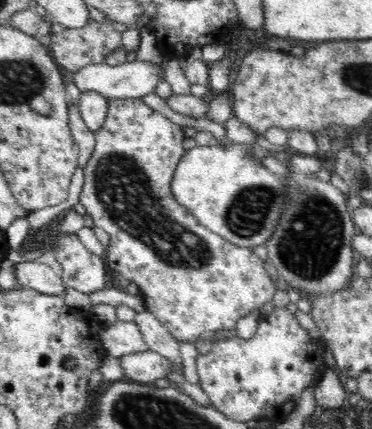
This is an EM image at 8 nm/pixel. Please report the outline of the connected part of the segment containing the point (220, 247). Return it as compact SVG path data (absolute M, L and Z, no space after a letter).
M112 99L108 102L108 114L106 120L102 122L102 128L94 134L96 146L92 156L88 158L88 164L84 166L84 184L79 195L79 202L85 206L86 214L90 214L95 226L99 226L108 233L110 245L107 248L105 261L108 269L116 271L124 283L134 283L139 288L139 296L144 299L146 311L150 312L162 325L174 335L174 338L182 342L194 342L196 336L206 336L208 332L218 332L218 330L235 330L235 326L240 318L248 317L250 312L268 308L273 300L276 286L273 279L264 268L264 262L256 256L252 250L236 246L219 235L207 229L198 218L194 217L192 211L186 209L176 201L170 182L174 180L174 170L186 152L184 149L184 132L182 127L172 121L157 110L152 110L142 99Z

